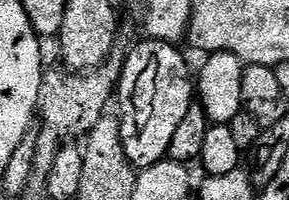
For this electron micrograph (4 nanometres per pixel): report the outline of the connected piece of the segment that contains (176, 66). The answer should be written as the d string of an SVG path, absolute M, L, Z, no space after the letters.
M157 38L144 40L132 51L125 55L125 67L121 73L121 83L117 86L116 101L121 101L121 135L123 146L127 152L127 158L131 164L143 171L151 164L162 161L168 155L171 148L171 140L175 136L183 116L195 104L195 78L189 75L189 66L185 63L183 55L177 51L178 47L172 42L160 42Z

